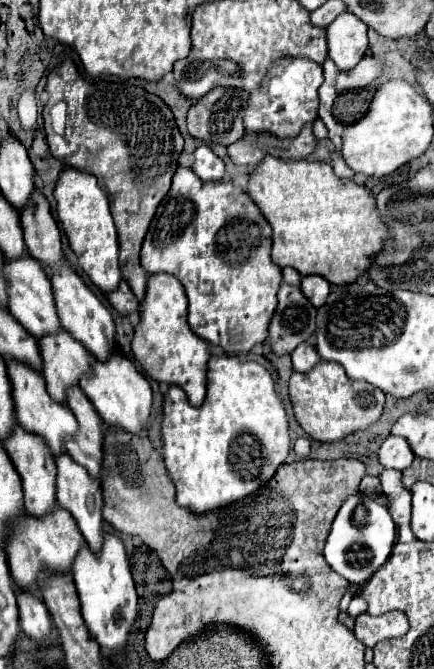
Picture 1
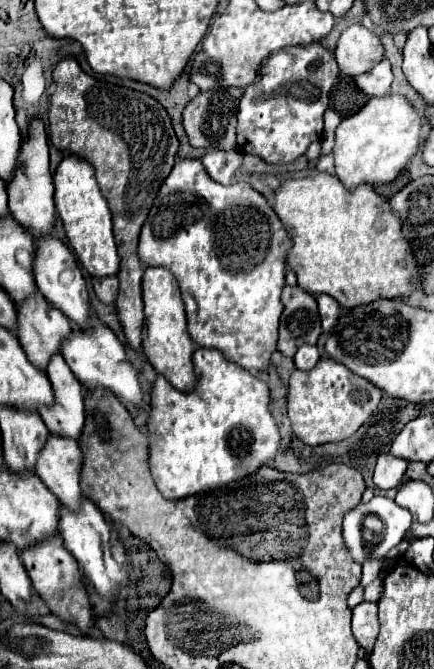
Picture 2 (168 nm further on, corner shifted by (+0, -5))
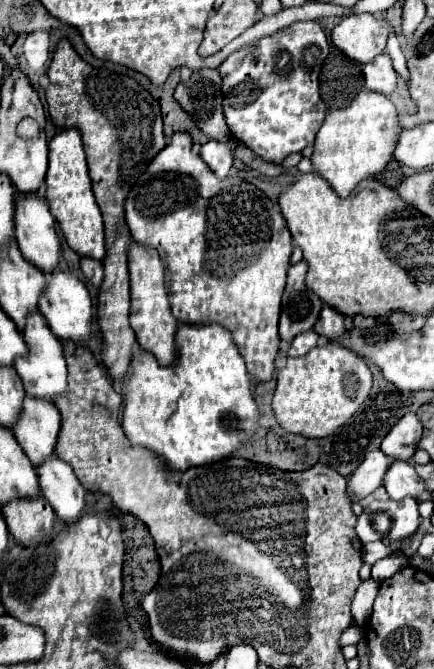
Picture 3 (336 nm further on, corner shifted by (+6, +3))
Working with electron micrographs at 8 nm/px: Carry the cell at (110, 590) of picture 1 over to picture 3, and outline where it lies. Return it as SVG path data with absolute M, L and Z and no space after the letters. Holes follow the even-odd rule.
M56 457L52 463L44 463L44 467L38 467L36 471L42 495L52 505L58 519L66 525L78 521L86 507L86 489L74 475L72 467Z

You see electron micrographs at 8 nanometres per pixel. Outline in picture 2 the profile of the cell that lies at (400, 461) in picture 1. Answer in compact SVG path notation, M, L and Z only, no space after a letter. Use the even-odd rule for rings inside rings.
M390 453L378 455L376 469L372 475L372 481L378 489L392 489L398 487L404 481L404 471L408 467L408 461L392 457Z

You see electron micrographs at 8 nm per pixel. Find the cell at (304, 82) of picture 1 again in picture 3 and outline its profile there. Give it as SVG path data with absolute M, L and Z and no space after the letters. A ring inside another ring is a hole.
M318 21L292 23L276 31L270 37L260 39L250 47L242 47L232 53L220 67L222 91L224 91L224 115L232 137L238 143L250 147L258 157L270 163L282 163L290 153L302 151L306 145L314 143L314 137L324 121L324 103L320 97L318 75L324 59L328 57L328 37Z

